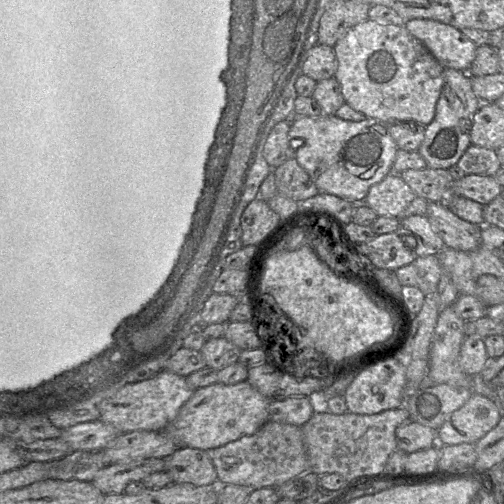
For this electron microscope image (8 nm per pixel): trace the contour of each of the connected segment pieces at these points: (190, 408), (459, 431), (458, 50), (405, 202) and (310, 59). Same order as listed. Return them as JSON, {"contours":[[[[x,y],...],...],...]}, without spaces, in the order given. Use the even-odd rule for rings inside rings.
{"contours":[[[[247,380],[234,385],[215,383],[194,390],[165,431],[179,446],[211,451],[243,436],[255,434],[270,420],[269,404],[270,400]]],[[[472,393],[469,400],[437,430],[437,442],[446,446],[475,444],[496,427],[502,416],[493,401],[481,394]]],[[[412,19],[405,27],[444,68],[468,72],[477,45],[460,29],[431,19]]],[[[391,172],[370,187],[364,203],[378,216],[398,217],[415,197],[400,174]]],[[[315,44],[305,52],[302,62],[302,74],[316,82],[334,77],[336,71],[336,56],[334,47]]]]}

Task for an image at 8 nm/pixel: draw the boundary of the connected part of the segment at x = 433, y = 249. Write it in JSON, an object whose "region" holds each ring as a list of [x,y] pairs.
{"region":[[[412,215],[400,221],[400,227],[395,233],[413,235],[417,241],[415,250],[417,257],[439,255],[445,245],[440,236],[433,230],[425,215]]]}

